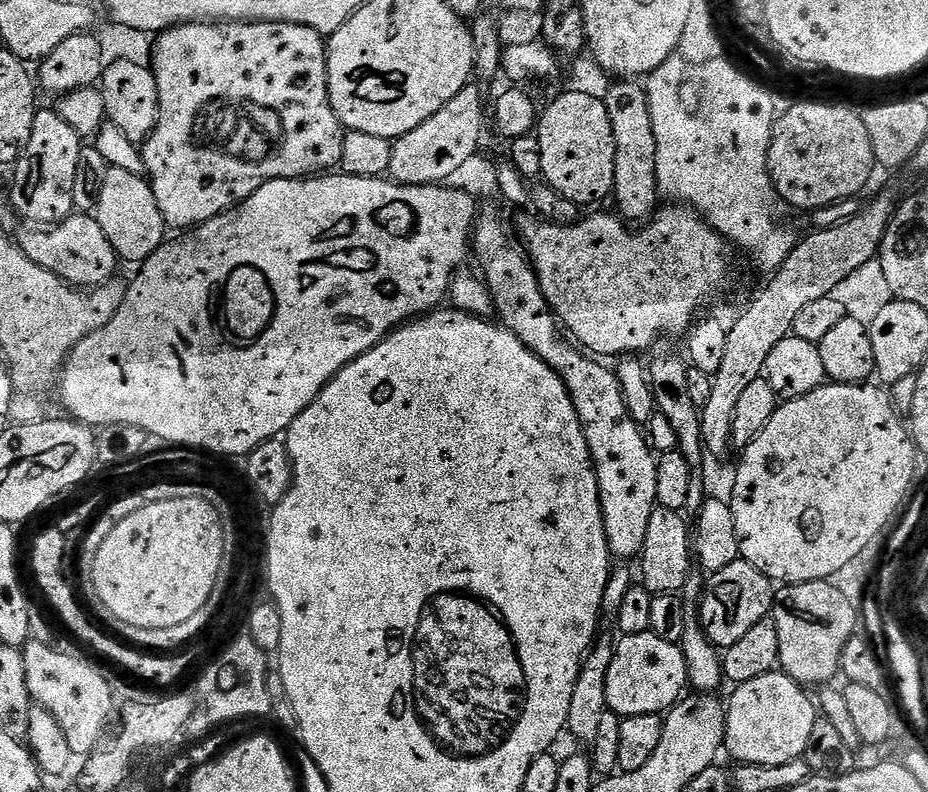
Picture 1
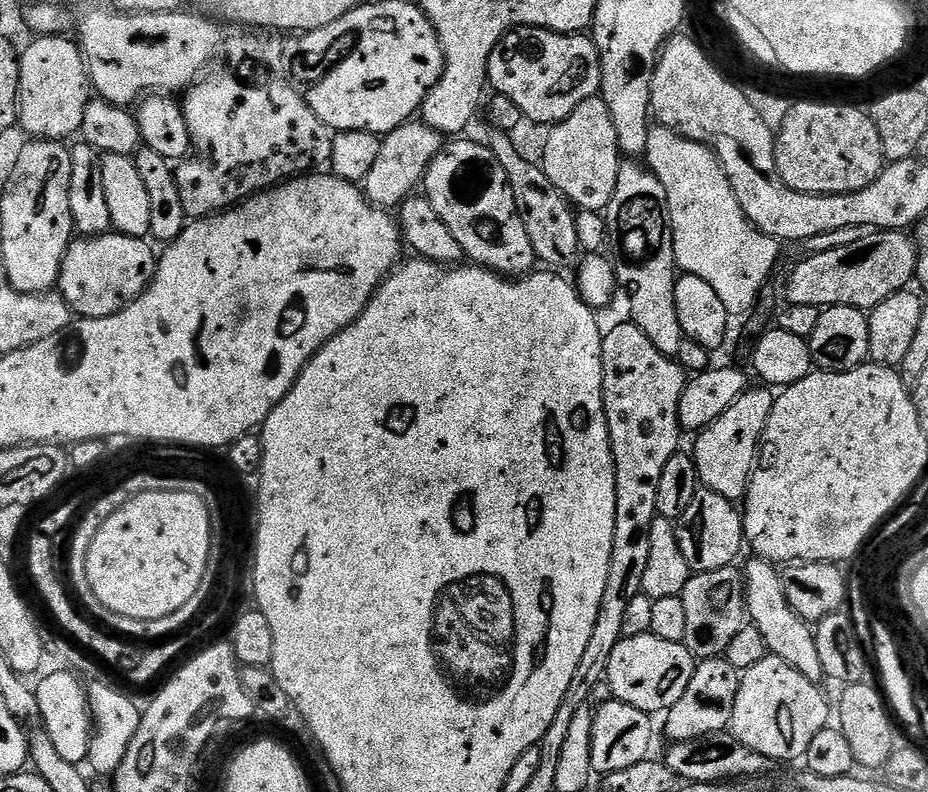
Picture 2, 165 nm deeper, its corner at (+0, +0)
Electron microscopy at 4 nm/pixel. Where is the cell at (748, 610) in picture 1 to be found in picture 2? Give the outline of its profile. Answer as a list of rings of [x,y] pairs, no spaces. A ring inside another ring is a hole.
[[[739,567],[697,572],[686,582],[683,594],[688,605],[688,629],[684,645],[697,661],[715,660],[723,657],[726,646],[734,634],[746,623],[746,601],[744,599],[744,574]]]

